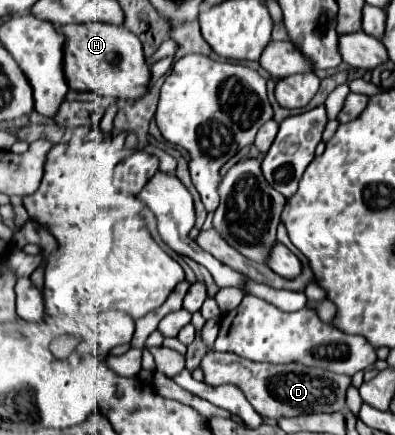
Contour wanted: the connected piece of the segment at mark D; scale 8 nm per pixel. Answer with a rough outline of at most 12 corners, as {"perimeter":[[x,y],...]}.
{"perimeter":[[210,351],[210,387],[232,383],[270,419],[346,411],[350,377]]}

